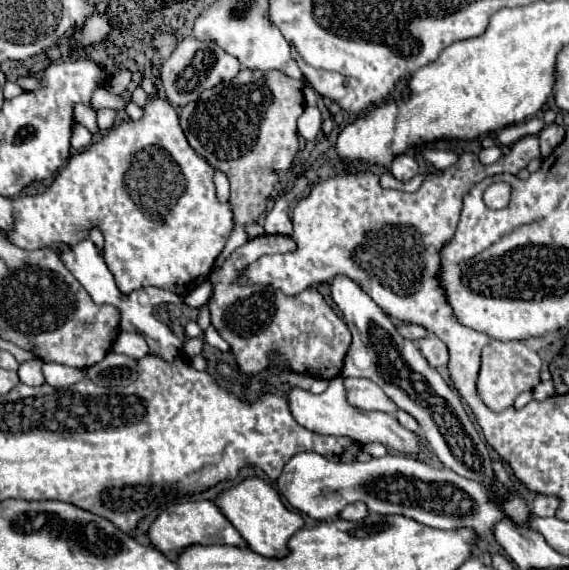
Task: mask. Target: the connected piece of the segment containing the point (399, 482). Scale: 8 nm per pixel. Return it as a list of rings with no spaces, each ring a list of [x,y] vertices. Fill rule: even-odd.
[[[301,452],[285,464],[283,474],[277,478],[277,486],[295,510],[309,514],[315,520],[325,520],[357,500],[365,502],[371,512],[403,514],[407,518],[415,518],[419,524],[439,530],[471,526],[479,536],[489,534],[491,526],[503,518],[485,486],[479,486],[479,482],[471,482],[447,468],[433,468],[411,456],[389,454],[367,462],[345,464],[327,460],[315,452]]]

